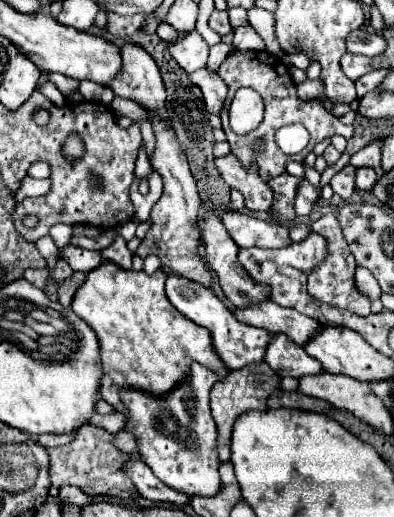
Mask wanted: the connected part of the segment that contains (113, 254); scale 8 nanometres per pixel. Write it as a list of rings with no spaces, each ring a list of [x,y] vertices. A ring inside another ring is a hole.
[[[119,233],[115,237],[115,243],[109,249],[101,251],[101,257],[103,257],[103,261],[119,265],[121,269],[131,269],[131,257],[133,257],[133,253],[127,249],[127,243],[125,243],[125,239]]]

